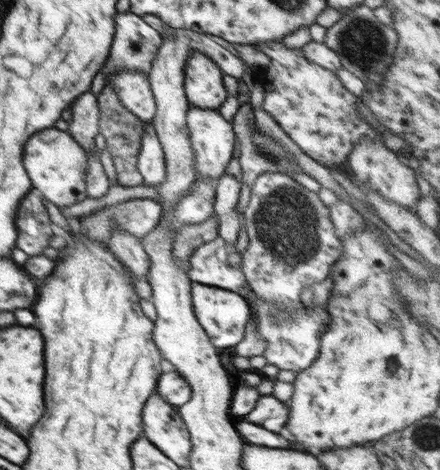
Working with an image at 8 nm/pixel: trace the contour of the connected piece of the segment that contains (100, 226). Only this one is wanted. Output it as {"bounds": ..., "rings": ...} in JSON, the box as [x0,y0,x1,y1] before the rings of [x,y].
{"bounds":[80,199,161,247],"rings":[[[130,199],[80,217],[80,232],[108,247],[107,241],[114,226],[141,239],[156,227],[161,213],[161,205],[154,199]]]}

